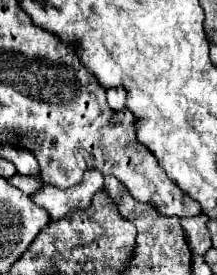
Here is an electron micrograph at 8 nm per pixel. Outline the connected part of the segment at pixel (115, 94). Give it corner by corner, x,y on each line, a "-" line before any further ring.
120,86
120,88
110,88
108,92
108,104
112,110
122,110
124,104
126,104
126,90

